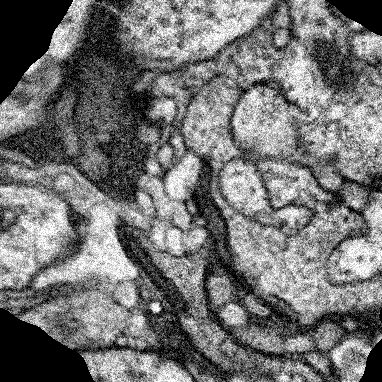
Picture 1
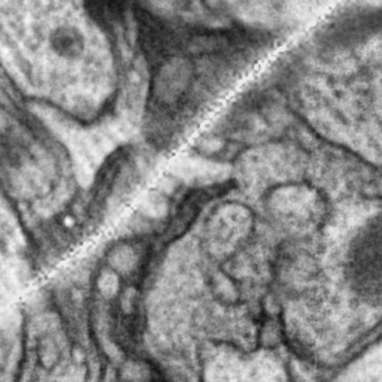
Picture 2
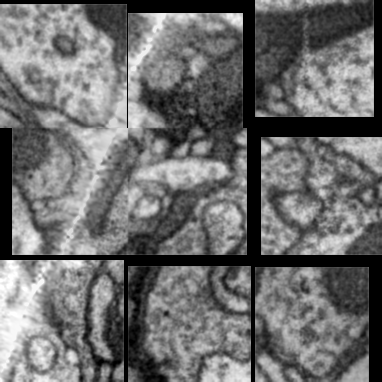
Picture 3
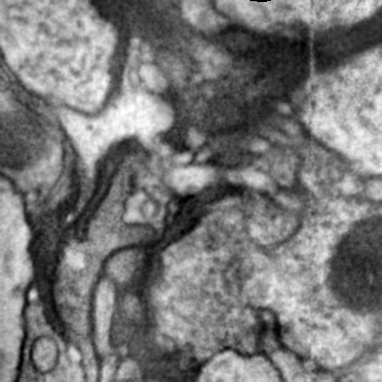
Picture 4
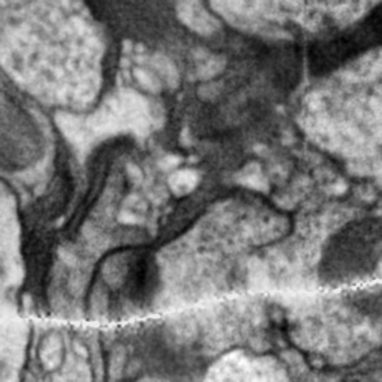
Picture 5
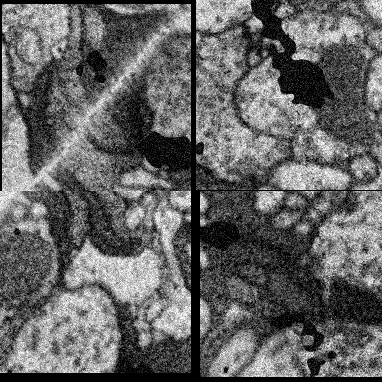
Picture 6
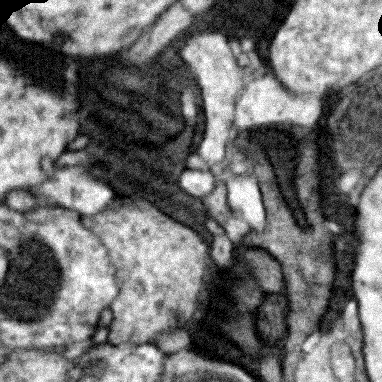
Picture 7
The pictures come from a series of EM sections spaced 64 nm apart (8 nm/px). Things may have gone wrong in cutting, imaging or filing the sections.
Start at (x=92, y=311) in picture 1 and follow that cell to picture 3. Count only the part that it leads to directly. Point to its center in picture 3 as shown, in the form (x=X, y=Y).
(x=34, y=160)

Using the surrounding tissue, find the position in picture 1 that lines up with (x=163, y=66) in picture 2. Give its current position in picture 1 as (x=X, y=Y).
(x=66, y=148)

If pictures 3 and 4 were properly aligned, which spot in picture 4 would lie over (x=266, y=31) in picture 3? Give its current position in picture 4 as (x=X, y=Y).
(x=272, y=47)

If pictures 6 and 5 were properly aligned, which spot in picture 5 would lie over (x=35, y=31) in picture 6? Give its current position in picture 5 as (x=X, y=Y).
(x=58, y=368)

